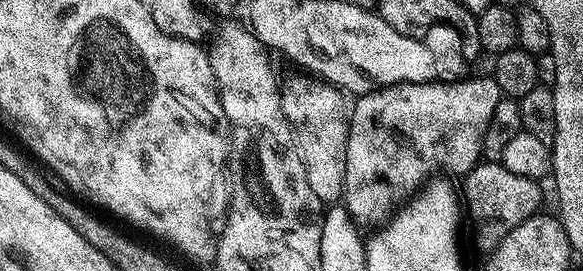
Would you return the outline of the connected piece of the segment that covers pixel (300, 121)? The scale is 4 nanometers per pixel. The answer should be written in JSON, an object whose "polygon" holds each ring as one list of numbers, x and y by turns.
{"polygon":[[296,73,290,80,283,82,280,87,282,109,290,129,294,133,294,145,302,158,304,169,308,173,308,183,312,193,320,197,323,205,334,205,342,198,344,189,344,165,346,164,346,146,348,145,348,103,345,103,343,92,333,84,306,73]]}

